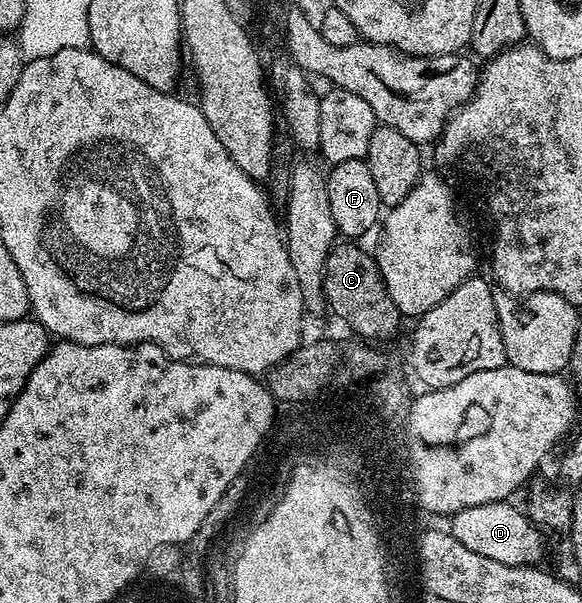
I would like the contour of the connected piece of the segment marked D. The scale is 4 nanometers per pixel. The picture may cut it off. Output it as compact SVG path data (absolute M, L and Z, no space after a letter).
M510 501L477 504L477 508L465 508L450 519L449 532L469 552L477 552L477 556L489 556L489 560L497 560L497 564L510 566L538 567L543 558L543 541L545 535L531 523L522 509L510 506Z

